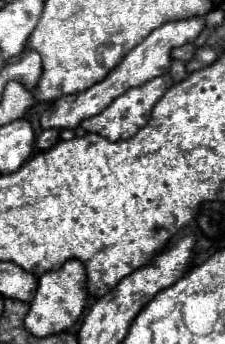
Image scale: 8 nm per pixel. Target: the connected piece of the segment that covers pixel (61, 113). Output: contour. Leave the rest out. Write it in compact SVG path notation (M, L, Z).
M198 16L198 18L192 18L192 20L178 20L178 22L162 24L160 28L150 32L134 50L130 50L124 56L124 60L102 82L94 84L92 88L88 88L84 92L68 94L68 96L62 96L62 98L54 100L40 118L42 128L58 128L58 130L60 128L76 128L82 120L100 114L114 98L124 94L128 88L146 84L148 80L166 74L170 70L170 64L172 64L172 56L170 56L172 50L180 48L188 42L194 42L198 38L198 34L202 32L202 28L204 28L204 16Z

